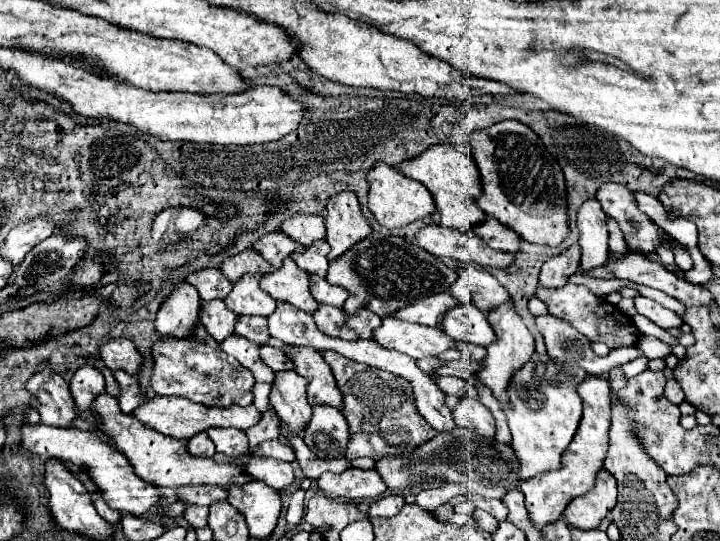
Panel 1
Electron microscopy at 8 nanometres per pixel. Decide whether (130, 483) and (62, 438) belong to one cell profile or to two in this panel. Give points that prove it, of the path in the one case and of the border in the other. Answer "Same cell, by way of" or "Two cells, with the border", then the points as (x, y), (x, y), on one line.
Same cell, by way of (73, 451)

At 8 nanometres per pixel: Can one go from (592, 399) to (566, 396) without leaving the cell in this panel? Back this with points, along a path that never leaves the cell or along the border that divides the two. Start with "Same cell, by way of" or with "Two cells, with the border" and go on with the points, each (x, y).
Two cells, with the border (544, 473), (559, 470), (562, 467), (563, 453), (571, 444), (577, 432), (577, 427), (579, 427), (581, 422), (582, 399), (578, 388), (590, 376)

